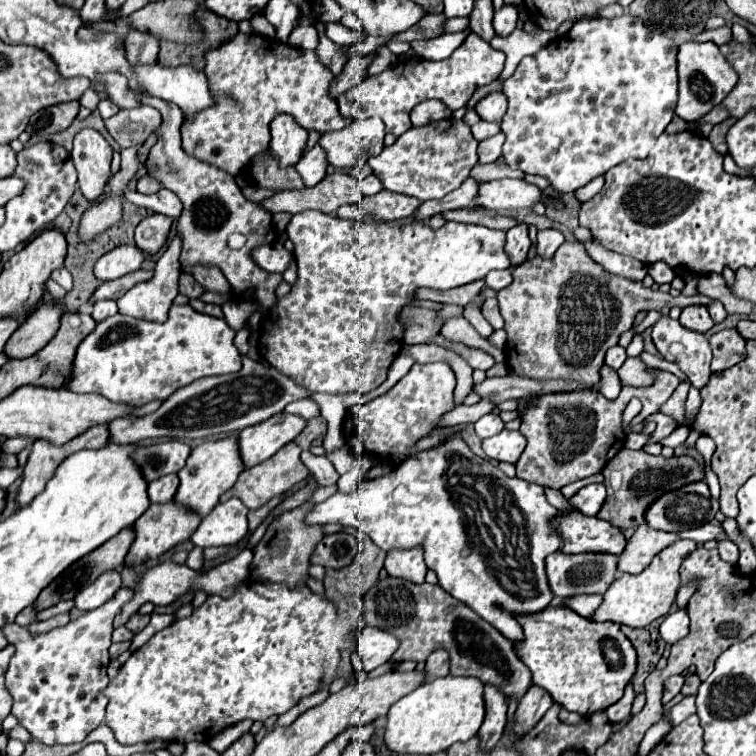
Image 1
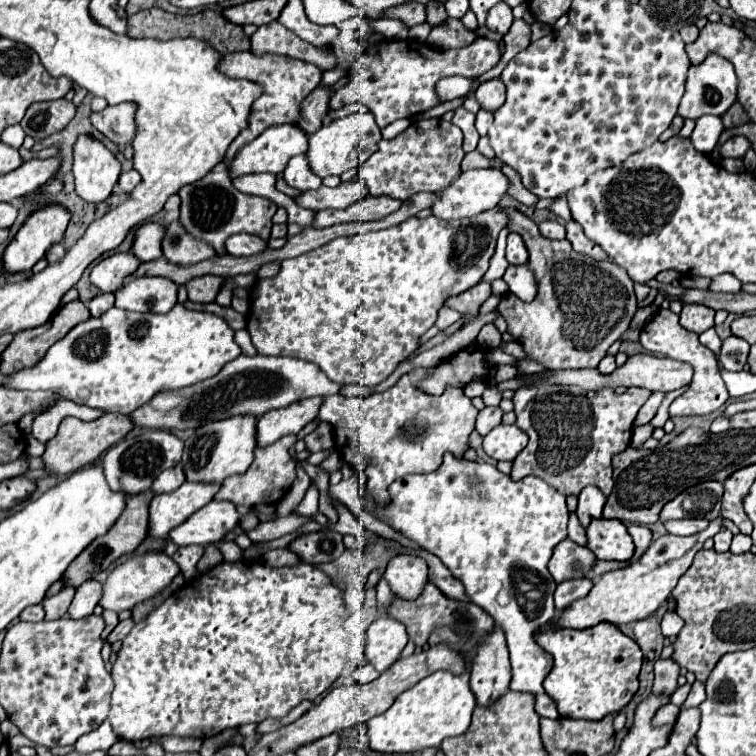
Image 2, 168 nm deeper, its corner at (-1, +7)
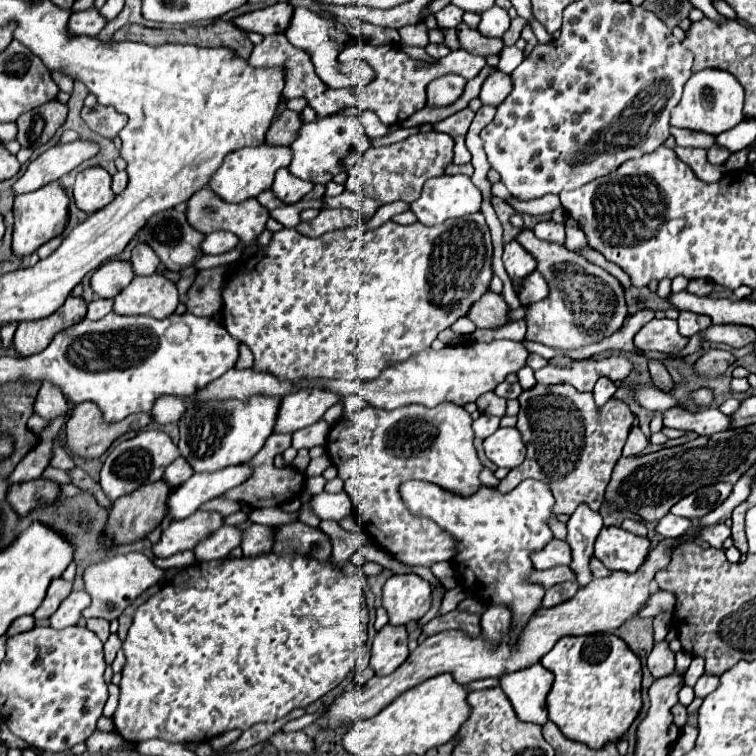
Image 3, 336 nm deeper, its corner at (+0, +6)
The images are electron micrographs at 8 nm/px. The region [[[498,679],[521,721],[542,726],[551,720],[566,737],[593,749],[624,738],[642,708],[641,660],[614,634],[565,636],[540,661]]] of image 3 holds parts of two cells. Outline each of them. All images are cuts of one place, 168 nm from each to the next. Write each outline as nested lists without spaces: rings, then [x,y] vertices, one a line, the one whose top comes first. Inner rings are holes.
[[[607,633],[565,636],[540,662],[554,676],[546,696],[549,720],[566,737],[593,749],[625,737],[642,708],[642,664],[623,639]]]
[[[540,661],[518,671],[503,673],[498,679],[521,721],[539,726],[547,723],[546,696],[553,685],[554,676]]]

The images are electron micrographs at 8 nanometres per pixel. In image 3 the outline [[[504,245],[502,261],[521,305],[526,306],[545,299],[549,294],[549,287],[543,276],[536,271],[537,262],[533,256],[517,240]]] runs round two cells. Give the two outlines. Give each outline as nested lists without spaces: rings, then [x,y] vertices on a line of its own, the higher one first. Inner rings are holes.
[[[517,240],[505,243],[504,245],[502,261],[509,277],[511,277],[515,292],[518,292],[520,279],[536,270],[537,262]]]
[[[534,270],[529,273],[528,276],[520,279],[518,283],[518,298],[521,301],[521,305],[530,305],[541,301],[549,294],[549,287],[543,276],[538,271]]]

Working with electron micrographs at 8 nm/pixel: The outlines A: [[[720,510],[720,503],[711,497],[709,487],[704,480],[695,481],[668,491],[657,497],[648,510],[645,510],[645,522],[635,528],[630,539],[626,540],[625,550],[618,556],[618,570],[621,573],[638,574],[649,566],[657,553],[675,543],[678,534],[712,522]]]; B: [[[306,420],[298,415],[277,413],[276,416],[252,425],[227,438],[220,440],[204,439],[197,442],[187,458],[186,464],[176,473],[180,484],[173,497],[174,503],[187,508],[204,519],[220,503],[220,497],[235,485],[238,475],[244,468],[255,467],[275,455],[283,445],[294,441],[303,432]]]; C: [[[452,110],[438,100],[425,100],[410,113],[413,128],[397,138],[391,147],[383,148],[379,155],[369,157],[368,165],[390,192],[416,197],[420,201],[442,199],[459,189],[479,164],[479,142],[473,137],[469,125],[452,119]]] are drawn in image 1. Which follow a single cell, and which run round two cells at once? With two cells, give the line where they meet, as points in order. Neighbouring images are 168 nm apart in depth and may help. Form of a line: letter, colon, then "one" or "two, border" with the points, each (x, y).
A: two, border (644, 522), (653, 528), (678, 533)
B: two, border (235, 434), (240, 461), (244, 467)
C: two, border (450, 118), (432, 120), (422, 126), (413, 127)

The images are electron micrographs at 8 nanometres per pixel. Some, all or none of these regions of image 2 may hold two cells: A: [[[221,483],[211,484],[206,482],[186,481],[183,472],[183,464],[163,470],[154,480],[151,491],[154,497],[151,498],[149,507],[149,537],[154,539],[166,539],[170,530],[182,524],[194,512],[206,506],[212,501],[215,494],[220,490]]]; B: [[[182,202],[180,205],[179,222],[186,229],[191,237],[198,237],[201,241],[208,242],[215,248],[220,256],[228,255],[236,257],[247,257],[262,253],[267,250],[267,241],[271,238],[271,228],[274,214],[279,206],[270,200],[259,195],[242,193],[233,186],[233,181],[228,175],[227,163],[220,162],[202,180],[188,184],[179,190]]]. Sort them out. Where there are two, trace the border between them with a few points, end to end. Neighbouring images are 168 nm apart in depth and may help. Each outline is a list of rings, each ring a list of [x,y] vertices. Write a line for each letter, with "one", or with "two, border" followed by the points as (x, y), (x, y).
A: two, border (185, 481), (172, 491), (156, 493), (154, 495)
B: two, border (267, 240), (252, 233), (236, 232), (224, 241), (226, 253)

